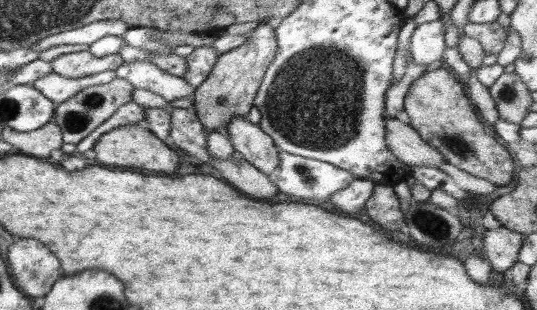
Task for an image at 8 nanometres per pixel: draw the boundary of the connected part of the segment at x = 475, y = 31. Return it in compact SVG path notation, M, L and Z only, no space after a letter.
M493 21L491 23L467 23L462 29L464 34L471 39L477 40L487 54L487 57L499 54L508 44L508 39L516 35L509 32L507 27Z

